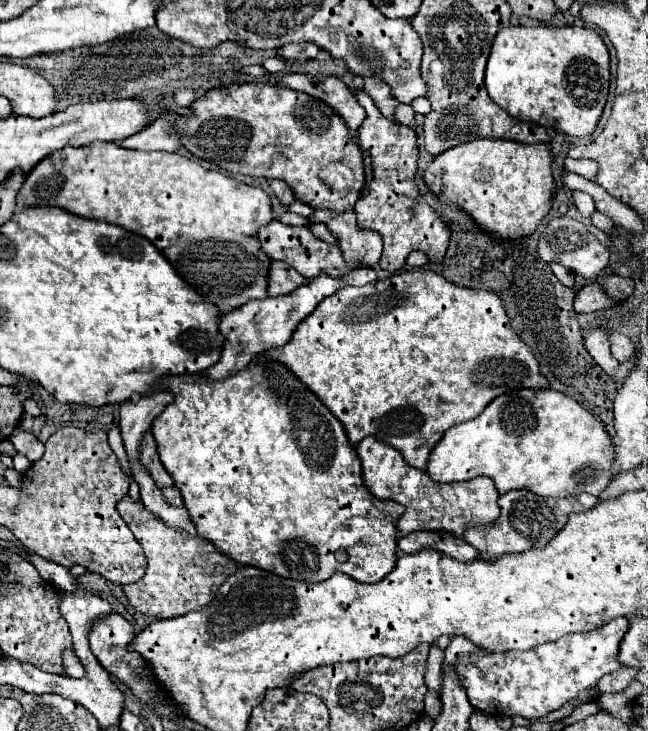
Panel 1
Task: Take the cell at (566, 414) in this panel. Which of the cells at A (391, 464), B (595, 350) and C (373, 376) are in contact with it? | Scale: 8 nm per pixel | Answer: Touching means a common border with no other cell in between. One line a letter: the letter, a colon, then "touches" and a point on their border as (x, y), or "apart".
A: touches (464, 481)
B: apart
C: touches (478, 415)

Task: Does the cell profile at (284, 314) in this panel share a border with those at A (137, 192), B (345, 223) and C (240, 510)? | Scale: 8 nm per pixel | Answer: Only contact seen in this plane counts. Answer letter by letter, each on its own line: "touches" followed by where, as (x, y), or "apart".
A: touches (244, 304)
B: touches (363, 265)
C: touches (238, 371)

